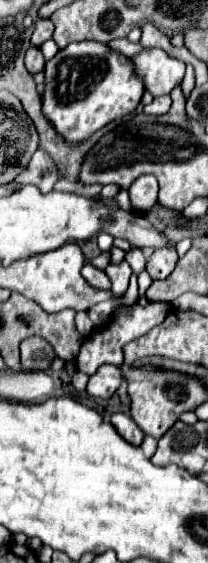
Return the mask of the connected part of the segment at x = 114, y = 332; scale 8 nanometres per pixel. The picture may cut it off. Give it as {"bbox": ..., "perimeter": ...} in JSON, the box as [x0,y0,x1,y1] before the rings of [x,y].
{"bbox":[75,301,169,375],"perimeter":[[[147,301],[147,305],[141,305],[141,303],[135,303],[131,305],[127,311],[123,313],[117,313],[111,317],[111,321],[107,325],[103,325],[101,329],[95,329],[81,345],[79,349],[79,355],[75,359],[75,365],[77,365],[77,371],[81,373],[87,373],[87,375],[93,375],[101,365],[105,363],[111,363],[111,365],[121,365],[123,363],[123,355],[121,355],[121,347],[127,343],[127,341],[133,341],[141,335],[145,335],[147,331],[151,331],[155,325],[163,323],[165,317],[169,313],[169,305],[167,303],[161,303],[161,301]]]}

